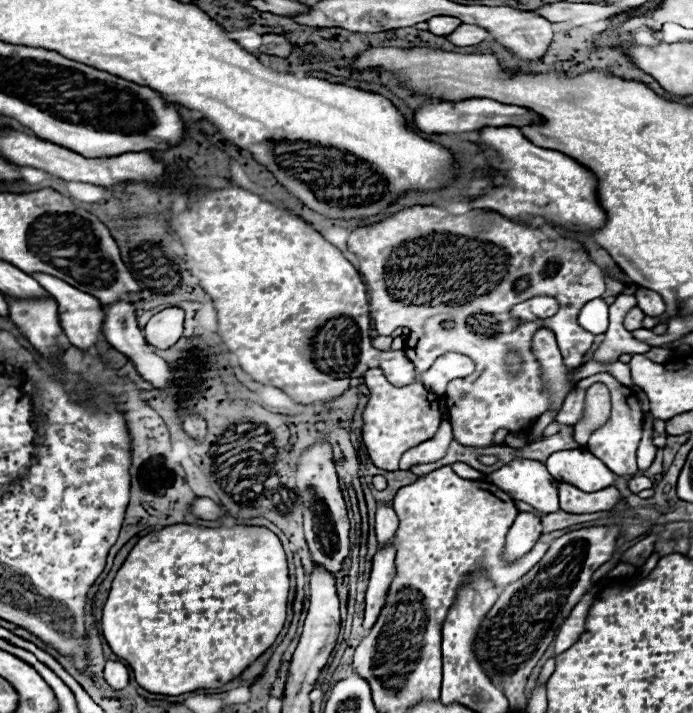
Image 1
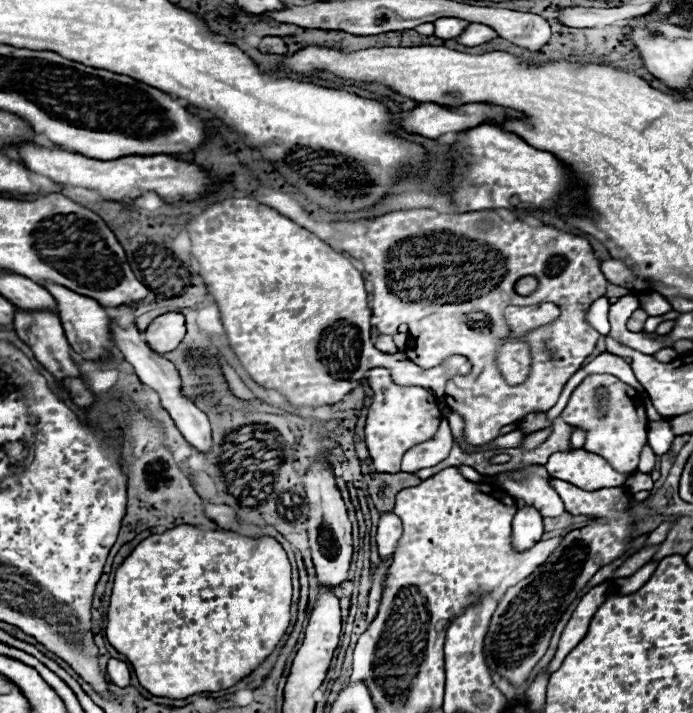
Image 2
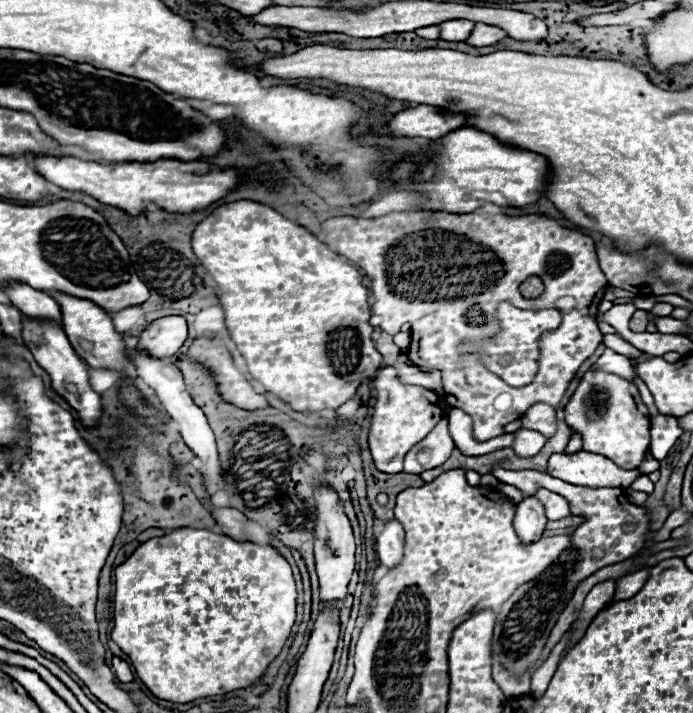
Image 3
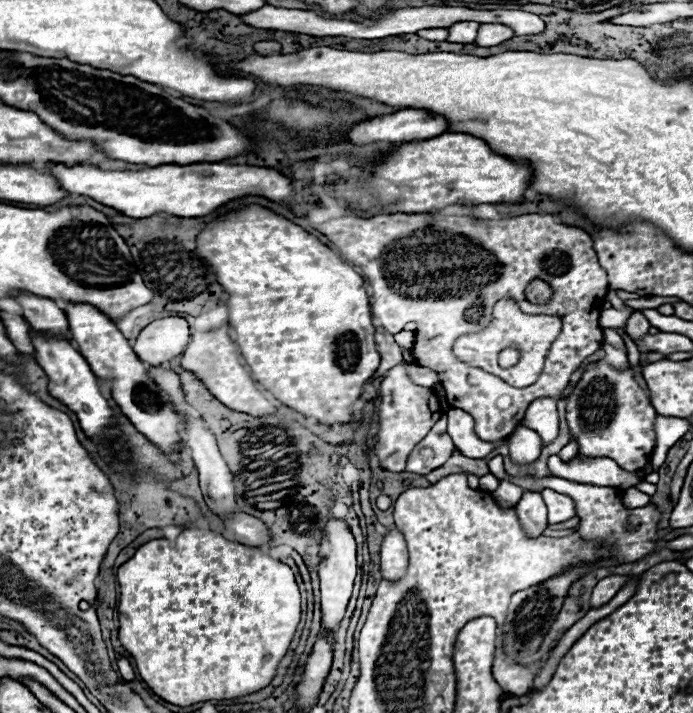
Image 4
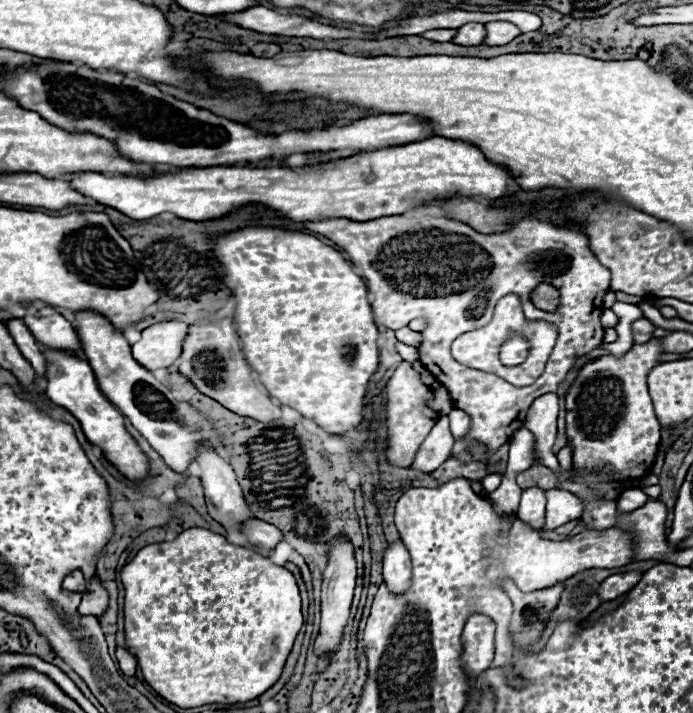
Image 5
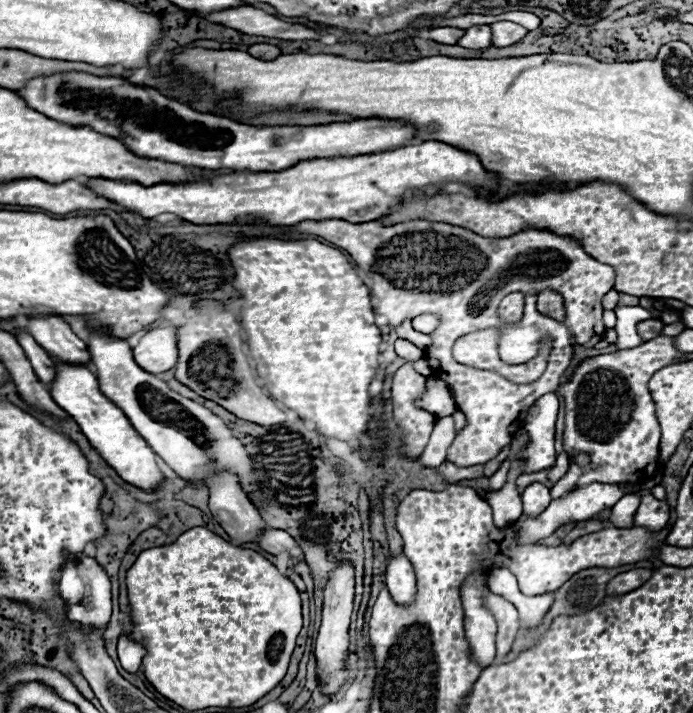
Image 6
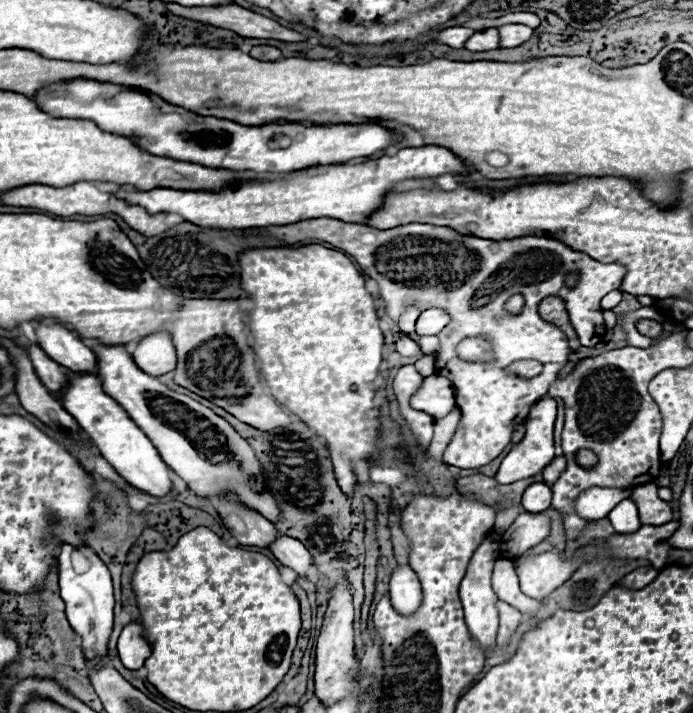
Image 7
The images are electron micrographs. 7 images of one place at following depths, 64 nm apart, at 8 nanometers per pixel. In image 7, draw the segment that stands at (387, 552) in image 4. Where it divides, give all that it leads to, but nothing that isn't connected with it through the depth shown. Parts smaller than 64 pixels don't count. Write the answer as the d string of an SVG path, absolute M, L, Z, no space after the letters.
M398 566L390 578L390 600L402 616L414 614L422 604L422 586L410 566Z

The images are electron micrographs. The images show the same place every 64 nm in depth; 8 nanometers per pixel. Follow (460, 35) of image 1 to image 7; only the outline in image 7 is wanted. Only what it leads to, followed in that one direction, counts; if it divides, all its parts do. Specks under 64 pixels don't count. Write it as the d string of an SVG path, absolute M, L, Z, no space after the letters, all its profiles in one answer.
M506 24L500 26L500 46L520 46L532 38L534 30L524 24Z

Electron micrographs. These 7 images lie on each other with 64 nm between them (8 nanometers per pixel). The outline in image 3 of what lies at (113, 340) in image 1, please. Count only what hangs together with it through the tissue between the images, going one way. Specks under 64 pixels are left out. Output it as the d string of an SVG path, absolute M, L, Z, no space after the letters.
M132 350L132 362L136 366L138 378L142 378L146 384L150 384L156 390L156 394L162 400L162 406L166 408L168 416L180 426L180 434L182 434L186 446L202 460L200 472L202 472L202 480L204 480L206 492L208 494L216 494L216 492L224 490L226 482L224 482L224 474L222 474L222 468L220 468L220 458L218 458L218 448L216 448L216 442L214 442L214 434L210 434L212 428L208 426L204 412L192 402L190 394L186 392L186 386L184 386L180 370L174 364L168 364L166 360L152 360L150 356L146 356L140 350Z

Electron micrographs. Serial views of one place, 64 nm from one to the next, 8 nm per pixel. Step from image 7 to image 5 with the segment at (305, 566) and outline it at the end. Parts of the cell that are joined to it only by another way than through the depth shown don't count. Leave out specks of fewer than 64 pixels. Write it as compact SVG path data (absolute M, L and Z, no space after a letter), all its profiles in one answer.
M250 520L244 526L242 532L248 536L248 542L250 544L260 546L260 548L266 548L266 550L274 550L284 540L284 534L276 526L266 524L262 520Z

